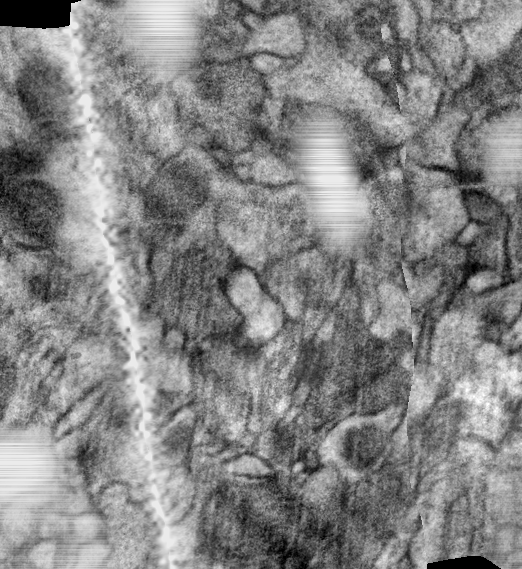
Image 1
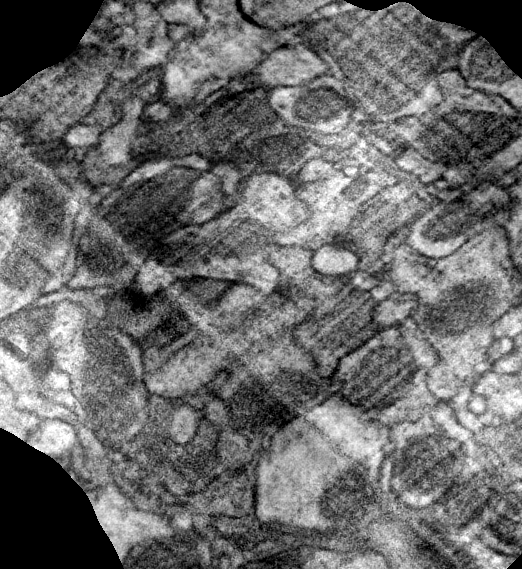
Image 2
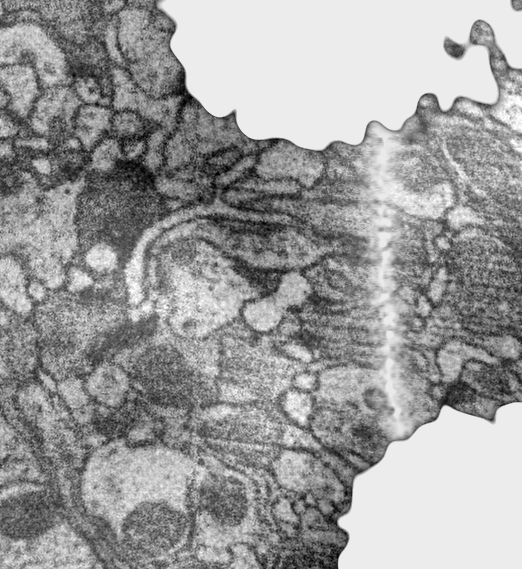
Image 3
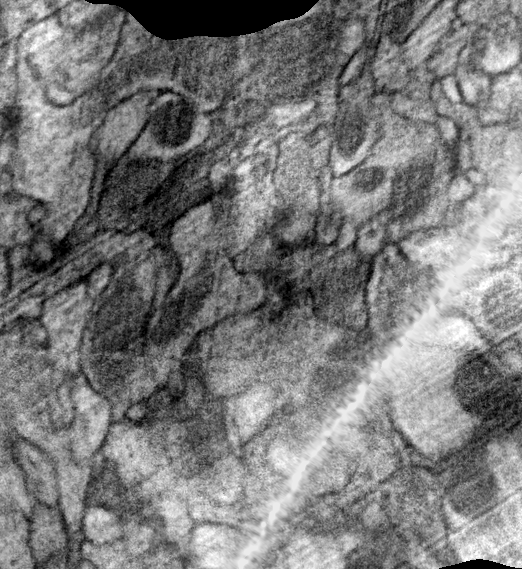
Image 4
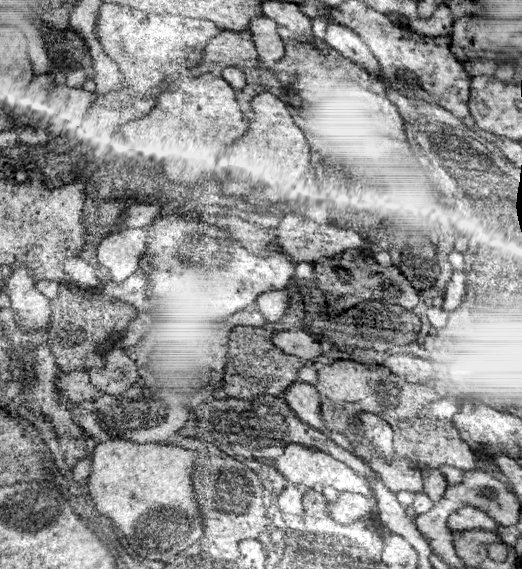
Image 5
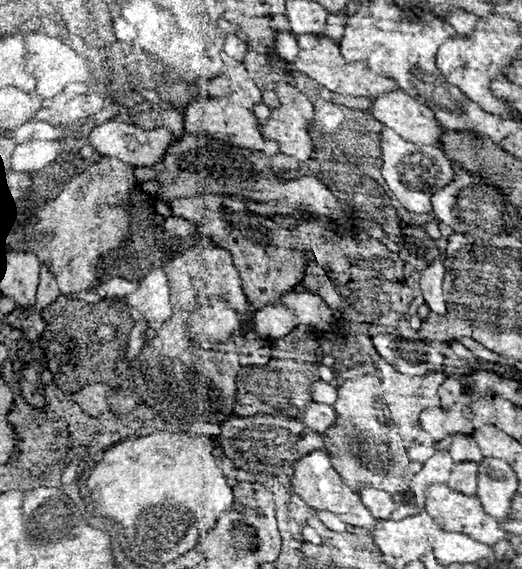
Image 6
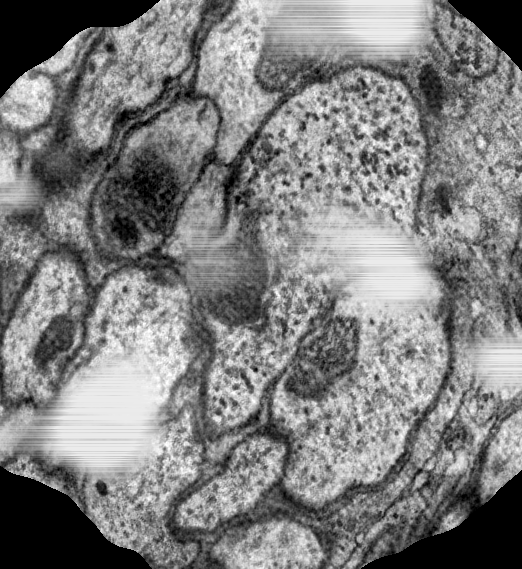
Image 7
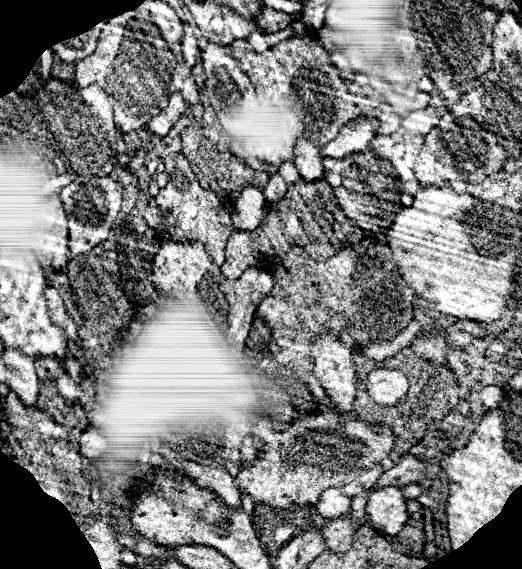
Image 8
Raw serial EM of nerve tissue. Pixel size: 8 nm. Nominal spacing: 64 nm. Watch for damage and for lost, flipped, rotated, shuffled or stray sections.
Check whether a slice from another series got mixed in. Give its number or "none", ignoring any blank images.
7

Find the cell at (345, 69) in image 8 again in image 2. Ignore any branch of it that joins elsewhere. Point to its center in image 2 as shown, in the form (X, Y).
(511, 325)

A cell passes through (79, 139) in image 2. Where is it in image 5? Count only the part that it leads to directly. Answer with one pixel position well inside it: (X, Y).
(236, 78)

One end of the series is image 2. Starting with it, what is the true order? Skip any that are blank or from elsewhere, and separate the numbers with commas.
2, 8, 4, 6, 1, 3, 5

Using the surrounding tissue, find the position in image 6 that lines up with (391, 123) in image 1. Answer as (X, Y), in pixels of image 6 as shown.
(109, 172)

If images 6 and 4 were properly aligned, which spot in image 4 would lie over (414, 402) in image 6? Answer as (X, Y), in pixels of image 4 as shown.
(399, 138)

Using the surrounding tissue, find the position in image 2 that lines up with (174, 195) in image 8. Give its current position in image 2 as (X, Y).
(337, 186)

